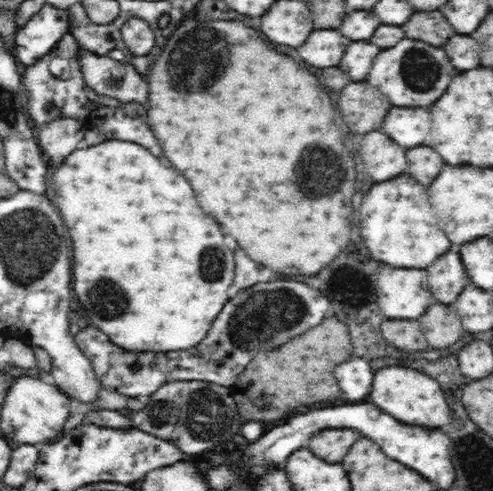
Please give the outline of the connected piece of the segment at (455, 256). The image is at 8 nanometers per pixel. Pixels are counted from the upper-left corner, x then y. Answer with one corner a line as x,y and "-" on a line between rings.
452,246
448,254
440,256
440,260
436,260
436,264
426,270
432,294
442,304
454,302
456,296
470,284
458,246

